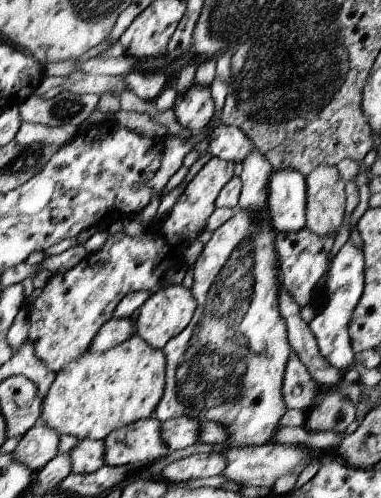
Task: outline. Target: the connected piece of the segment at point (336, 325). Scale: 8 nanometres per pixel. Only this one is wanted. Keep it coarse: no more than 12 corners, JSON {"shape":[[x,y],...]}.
{"shape":[[351,240],[331,260],[327,302],[308,324],[342,373],[356,354],[349,328],[364,294],[364,254]]}

